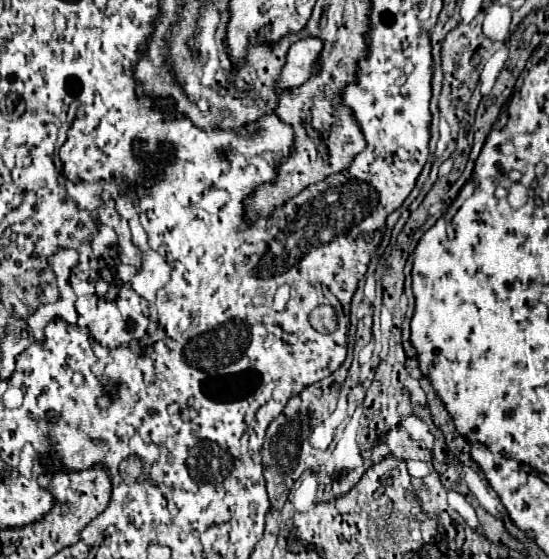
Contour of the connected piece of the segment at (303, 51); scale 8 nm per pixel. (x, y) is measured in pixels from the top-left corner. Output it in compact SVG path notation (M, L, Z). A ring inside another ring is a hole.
M313 37L297 41L289 49L287 63L285 63L283 71L281 71L281 79L279 79L277 91L285 91L289 87L297 87L305 79L309 79L309 75L317 67L317 55L319 55L321 47L323 47L323 43L319 39L313 39Z

